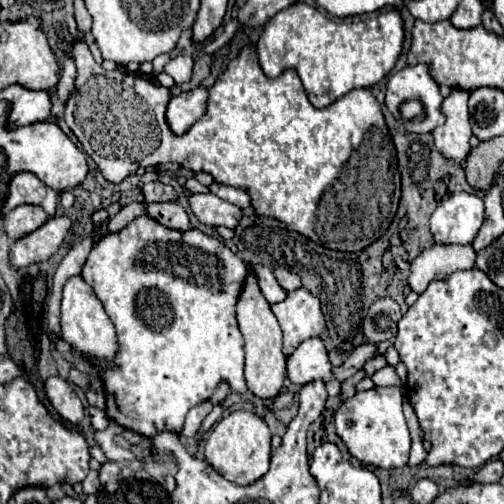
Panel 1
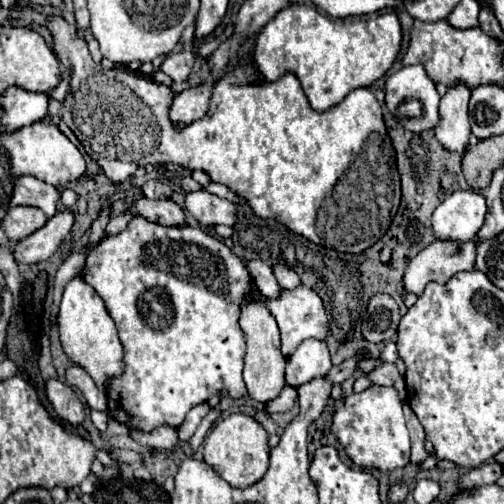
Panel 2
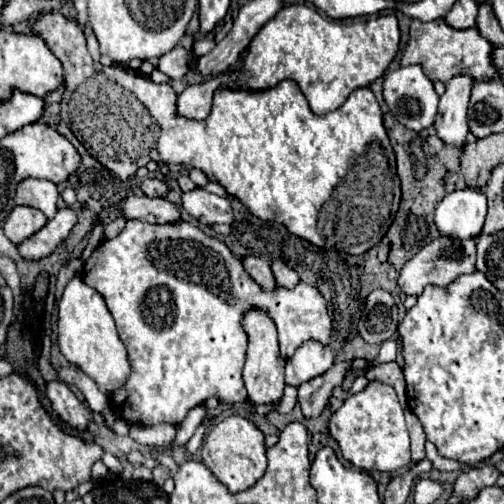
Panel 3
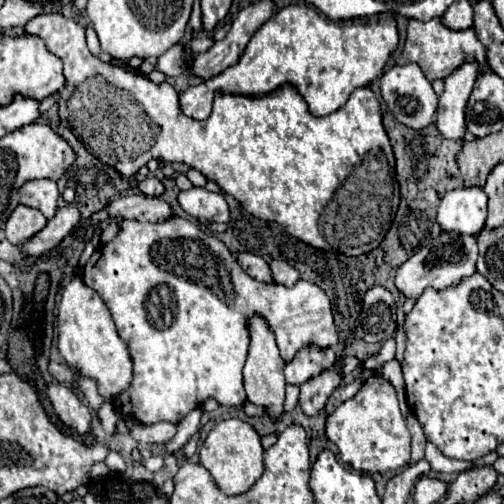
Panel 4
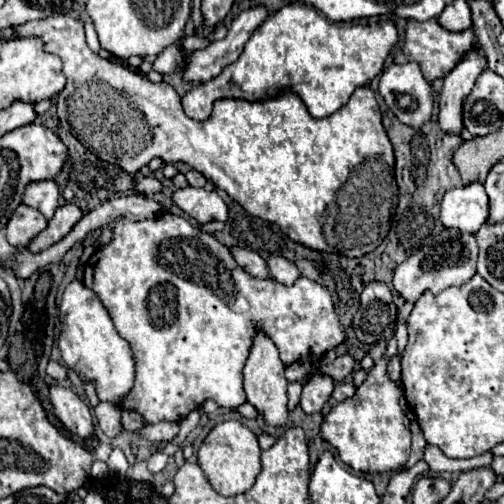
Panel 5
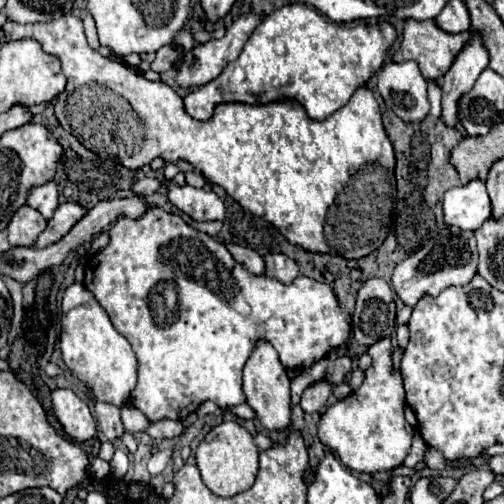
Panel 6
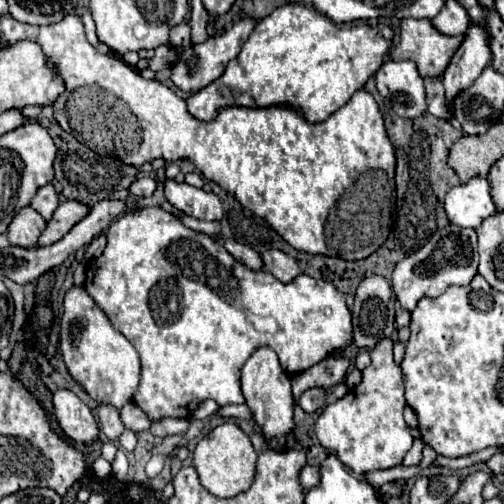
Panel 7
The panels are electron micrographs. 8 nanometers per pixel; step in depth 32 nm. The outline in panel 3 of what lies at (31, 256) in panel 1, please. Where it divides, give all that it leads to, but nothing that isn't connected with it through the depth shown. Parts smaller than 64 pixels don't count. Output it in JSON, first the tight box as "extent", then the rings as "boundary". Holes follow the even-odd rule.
{"extent":[18,206,78,260],"boundary":[[[66,206],[58,210],[56,216],[48,220],[48,224],[42,230],[38,230],[34,236],[30,236],[18,246],[22,258],[40,260],[50,256],[56,250],[56,246],[62,244],[62,240],[66,240],[66,236],[70,234],[76,222],[78,222],[78,214],[74,208]]]}

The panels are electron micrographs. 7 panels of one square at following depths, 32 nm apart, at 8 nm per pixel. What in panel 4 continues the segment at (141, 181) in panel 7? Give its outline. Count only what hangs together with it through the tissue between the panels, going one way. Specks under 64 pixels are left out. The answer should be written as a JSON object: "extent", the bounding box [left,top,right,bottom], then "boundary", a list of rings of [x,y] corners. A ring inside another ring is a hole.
{"extent":[138,176,164,196],"boundary":[[[150,176],[150,178],[144,178],[142,182],[138,182],[138,190],[142,194],[146,194],[146,196],[158,196],[158,194],[164,192],[164,186],[162,186],[162,182],[158,178]]]}

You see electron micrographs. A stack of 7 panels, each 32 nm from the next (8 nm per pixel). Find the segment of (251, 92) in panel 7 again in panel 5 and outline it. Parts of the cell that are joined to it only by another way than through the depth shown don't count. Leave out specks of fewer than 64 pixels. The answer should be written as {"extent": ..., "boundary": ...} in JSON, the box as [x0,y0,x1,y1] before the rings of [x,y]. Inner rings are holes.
{"extent":[182,4,396,120],"boundary":[[[286,4],[256,28],[236,62],[228,64],[214,80],[186,92],[182,106],[194,120],[208,120],[214,102],[220,98],[258,102],[290,92],[306,104],[312,118],[326,118],[342,108],[358,86],[366,86],[378,76],[396,42],[396,26],[390,20],[380,20],[376,26],[344,26],[306,4]]]}

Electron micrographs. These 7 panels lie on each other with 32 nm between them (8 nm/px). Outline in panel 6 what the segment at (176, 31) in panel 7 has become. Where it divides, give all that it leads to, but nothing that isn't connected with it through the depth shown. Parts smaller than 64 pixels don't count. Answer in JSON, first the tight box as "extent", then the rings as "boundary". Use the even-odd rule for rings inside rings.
{"extent":[174,28,198,50],"boundary":[[[182,28],[182,30],[174,36],[174,44],[182,46],[184,50],[190,50],[190,48],[194,48],[198,42],[192,38],[192,34],[190,34],[190,30],[188,30],[188,28]]]}

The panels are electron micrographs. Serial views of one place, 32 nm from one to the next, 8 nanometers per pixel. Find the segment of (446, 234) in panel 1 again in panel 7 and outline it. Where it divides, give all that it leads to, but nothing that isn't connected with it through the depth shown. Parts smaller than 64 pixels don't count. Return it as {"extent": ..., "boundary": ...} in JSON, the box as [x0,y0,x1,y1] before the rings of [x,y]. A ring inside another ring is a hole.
{"extent":[444,176,496,228],"boundary":[[[474,176],[466,184],[452,188],[446,194],[444,208],[452,224],[462,228],[478,228],[486,216],[496,212],[488,178]]]}

